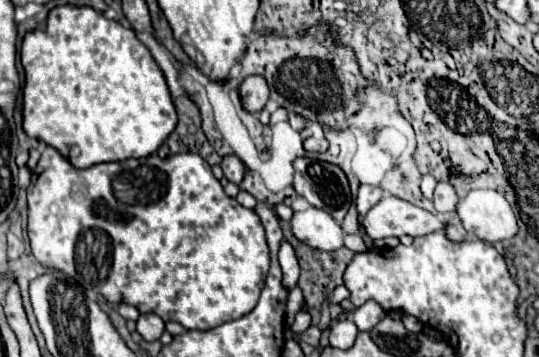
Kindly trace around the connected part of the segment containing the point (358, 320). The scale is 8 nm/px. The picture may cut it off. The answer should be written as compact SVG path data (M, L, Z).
M367 301L361 307L355 309L353 313L353 321L359 327L359 331L369 331L373 329L387 313L383 311L383 307L377 301Z

